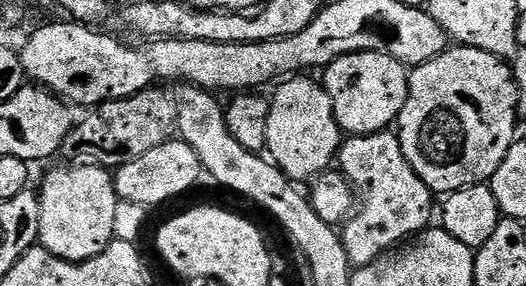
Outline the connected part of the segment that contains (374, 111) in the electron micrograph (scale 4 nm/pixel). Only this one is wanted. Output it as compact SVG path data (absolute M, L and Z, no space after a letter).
M354 52L328 64L322 73L321 83L333 102L335 121L340 129L353 136L368 136L374 132L386 132L398 121L409 94L408 79L408 65L397 62L397 58L389 58L380 52Z

